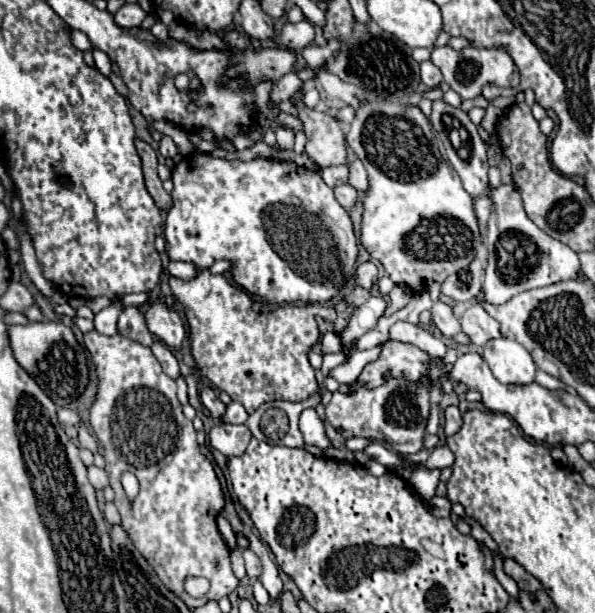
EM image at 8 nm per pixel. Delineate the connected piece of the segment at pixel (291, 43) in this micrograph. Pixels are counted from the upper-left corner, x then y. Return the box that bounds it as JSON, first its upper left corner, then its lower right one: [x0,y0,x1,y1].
[280,20,314,54]

